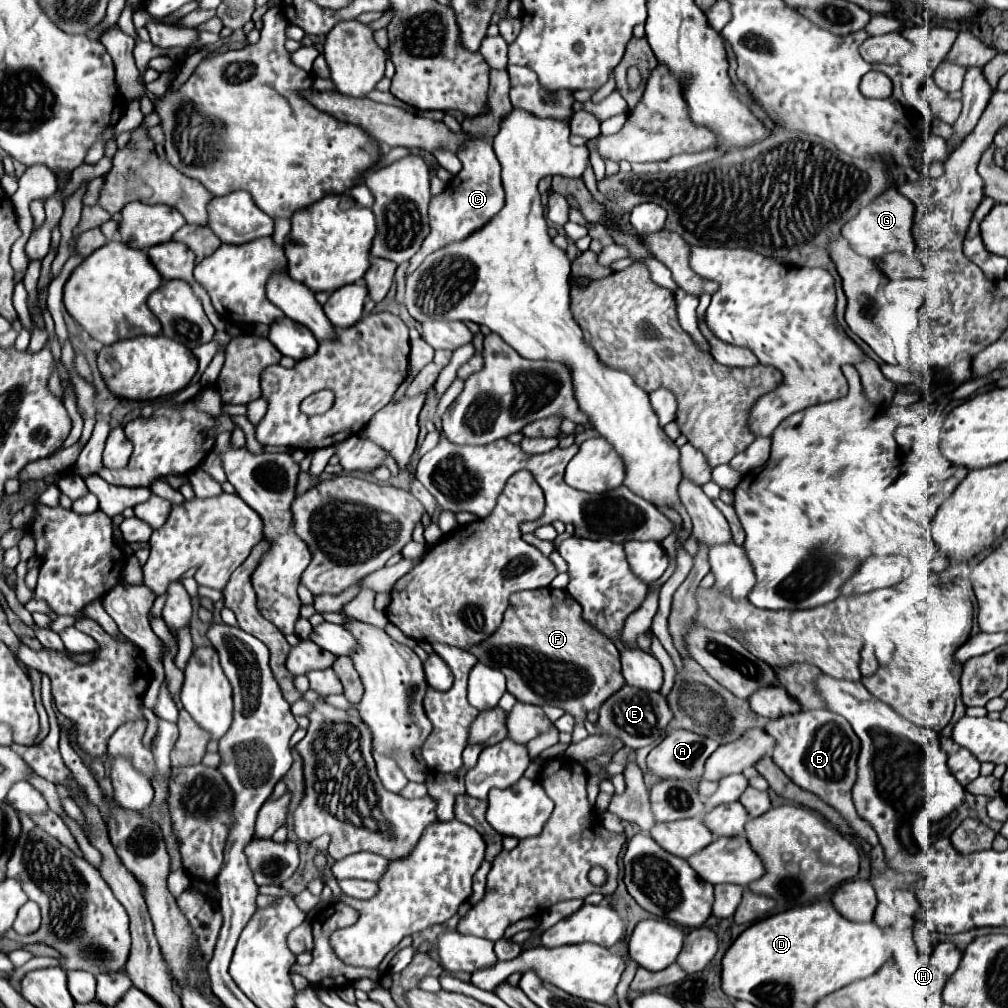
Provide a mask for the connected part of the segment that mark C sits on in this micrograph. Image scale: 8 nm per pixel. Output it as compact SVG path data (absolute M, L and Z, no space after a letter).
M485 139L465 141L461 145L461 149L457 151L457 157L463 163L463 169L449 181L447 189L441 195L431 199L431 203L429 203L431 233L423 241L419 253L411 259L405 275L413 273L417 269L417 265L421 265L421 261L427 257L427 253L443 249L449 243L463 241L471 233L485 227L505 205L505 193L503 193L503 185L501 185L501 165L493 153L491 143Z

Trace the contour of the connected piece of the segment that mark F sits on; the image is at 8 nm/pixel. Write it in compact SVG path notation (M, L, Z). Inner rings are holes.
M543 587L535 591L513 593L501 627L489 639L469 647L469 651L479 663L493 667L507 677L507 691L515 695L517 701L531 705L555 705L571 713L575 717L573 741L581 741L589 735L585 729L587 713L599 709L613 693L617 693L617 689L625 685L617 647L603 633L593 629L593 625L585 623L581 605L565 589Z

